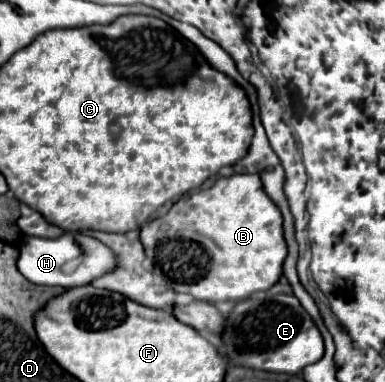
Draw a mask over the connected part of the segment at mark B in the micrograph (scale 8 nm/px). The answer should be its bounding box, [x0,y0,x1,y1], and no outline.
[140,175,288,301]

